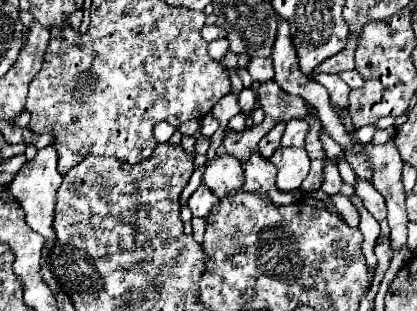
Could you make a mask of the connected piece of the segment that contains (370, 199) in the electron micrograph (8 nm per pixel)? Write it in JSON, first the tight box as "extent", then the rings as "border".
{"extent":[355,179,387,221],"border":[[[359,179],[359,183],[355,185],[355,195],[363,201],[365,209],[377,219],[377,221],[383,221],[387,217],[387,205],[385,205],[385,199],[381,197],[381,193],[377,193],[377,189],[365,181],[365,179]]]}

